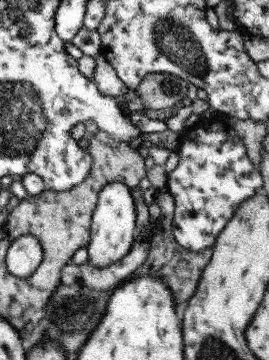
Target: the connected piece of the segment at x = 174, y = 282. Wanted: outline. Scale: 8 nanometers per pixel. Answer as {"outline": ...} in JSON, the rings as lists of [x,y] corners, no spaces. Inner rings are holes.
{"outline":[[[158,192],[154,201],[160,209],[160,215],[157,221],[153,222],[150,230],[137,238],[139,241],[143,240],[148,244],[147,256],[129,276],[117,284],[117,287],[121,287],[122,283],[127,283],[131,279],[137,279],[137,277],[151,277],[153,279],[153,276],[157,276],[157,279],[161,279],[167,285],[167,288],[172,294],[172,301],[175,305],[178,305],[183,300],[188,300],[194,293],[194,290],[198,286],[201,271],[210,259],[212,249],[210,246],[210,248],[200,250],[199,252],[184,253],[180,246],[173,240],[170,231],[170,222],[174,209],[172,196],[168,192]]]}

